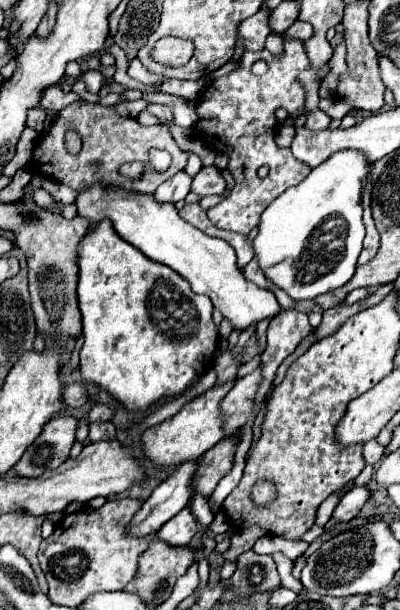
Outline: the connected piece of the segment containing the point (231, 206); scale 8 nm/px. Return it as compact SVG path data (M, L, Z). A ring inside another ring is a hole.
M285 37L283 51L279 55L261 51L245 51L235 71L217 77L203 97L197 103L197 123L195 133L205 141L217 147L217 151L229 155L229 171L235 179L231 193L215 207L207 211L209 219L219 227L248 236L255 225L259 225L259 217L265 207L277 199L285 189L301 183L309 175L309 167L303 161L297 161L291 149L279 149L275 142L277 119L275 111L286 109L291 116L297 114L305 105L305 85L297 81L297 77L311 69L311 61L305 53L305 41L297 41L293 37ZM257 59L265 59L269 63L269 71L263 77L251 75L251 65ZM267 167L267 175L261 177L259 169Z

